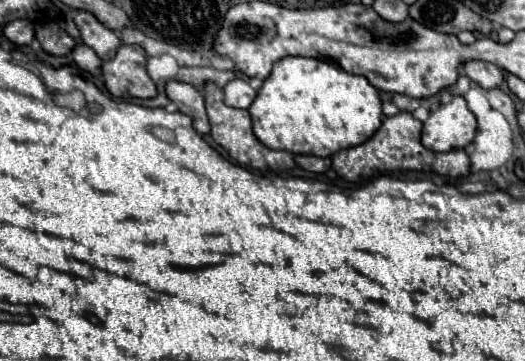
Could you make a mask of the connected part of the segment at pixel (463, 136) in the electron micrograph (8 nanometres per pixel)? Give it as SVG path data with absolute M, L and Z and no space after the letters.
M453 97L449 103L441 105L423 123L421 143L431 151L453 151L463 149L475 137L477 119L467 109L463 97Z

